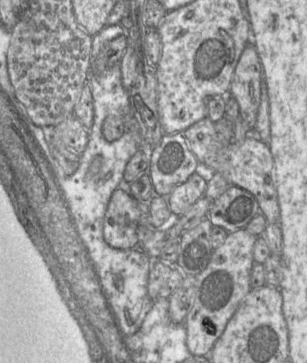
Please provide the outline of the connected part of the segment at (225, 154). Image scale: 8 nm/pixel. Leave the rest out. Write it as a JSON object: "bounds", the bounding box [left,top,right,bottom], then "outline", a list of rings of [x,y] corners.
{"bounds":[182,117,280,224],"outline":[[[207,117],[188,127],[182,134],[198,162],[208,172],[219,173],[230,186],[238,186],[251,193],[267,224],[279,224],[280,209],[274,183],[273,157],[268,144],[260,139],[246,137],[242,142],[223,146],[216,141],[214,122]]]}

